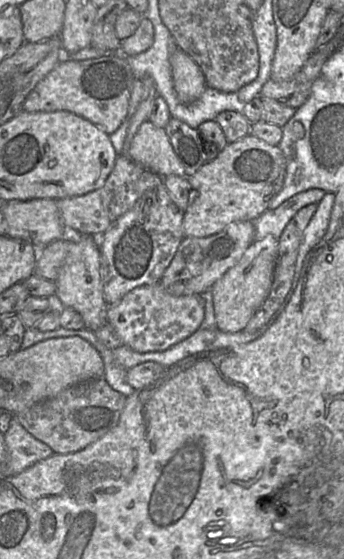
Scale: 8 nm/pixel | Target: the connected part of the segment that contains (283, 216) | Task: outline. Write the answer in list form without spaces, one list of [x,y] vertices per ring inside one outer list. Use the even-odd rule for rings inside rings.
[[[310,189],[294,195],[275,209],[266,210],[253,221],[255,240],[261,240],[266,236],[272,236],[278,240],[287,224],[299,210],[310,204],[318,204],[325,193],[321,189]]]

